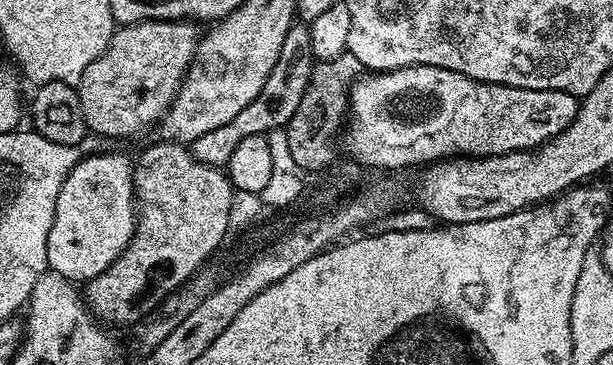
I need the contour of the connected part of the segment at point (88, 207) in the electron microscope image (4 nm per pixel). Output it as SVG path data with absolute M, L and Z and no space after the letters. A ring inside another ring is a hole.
M101 151L82 158L70 175L66 175L66 183L62 183L62 191L58 191L54 223L46 239L46 259L51 272L73 283L86 283L102 275L102 271L126 251L138 216L132 188L133 168L131 156Z

